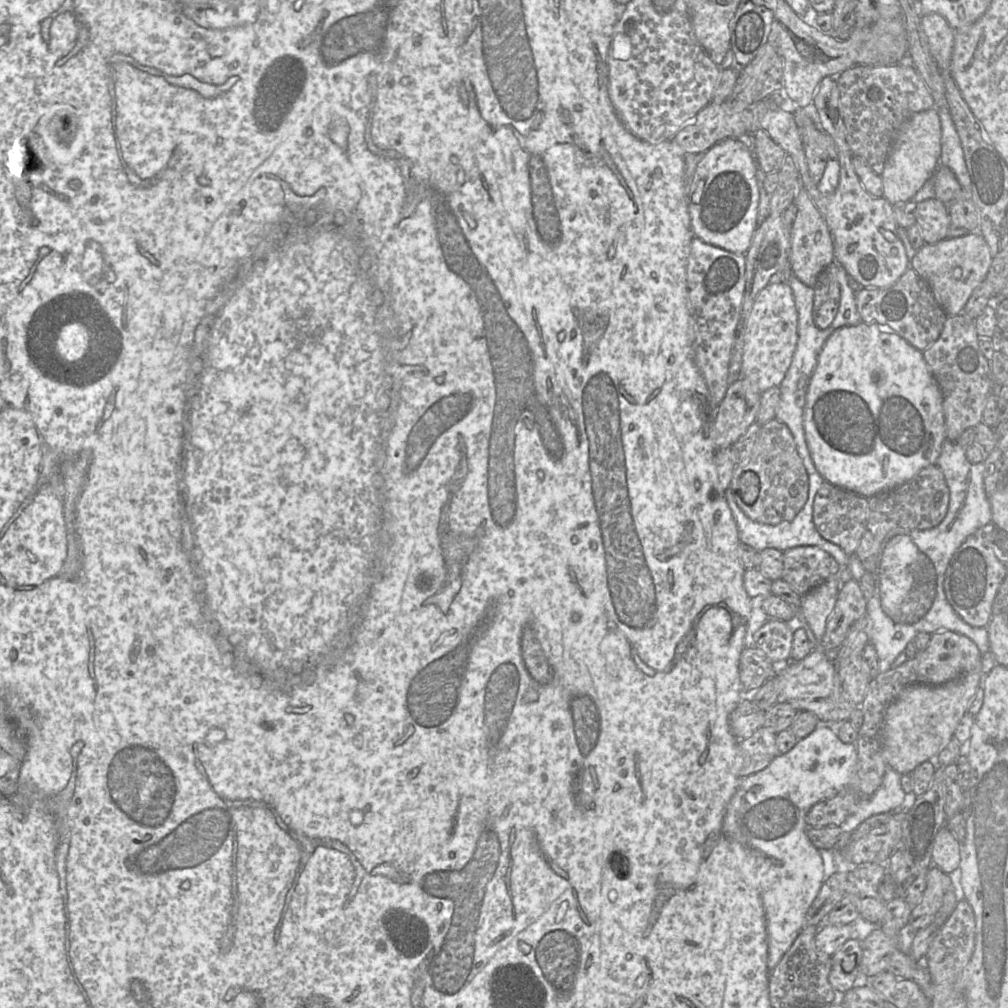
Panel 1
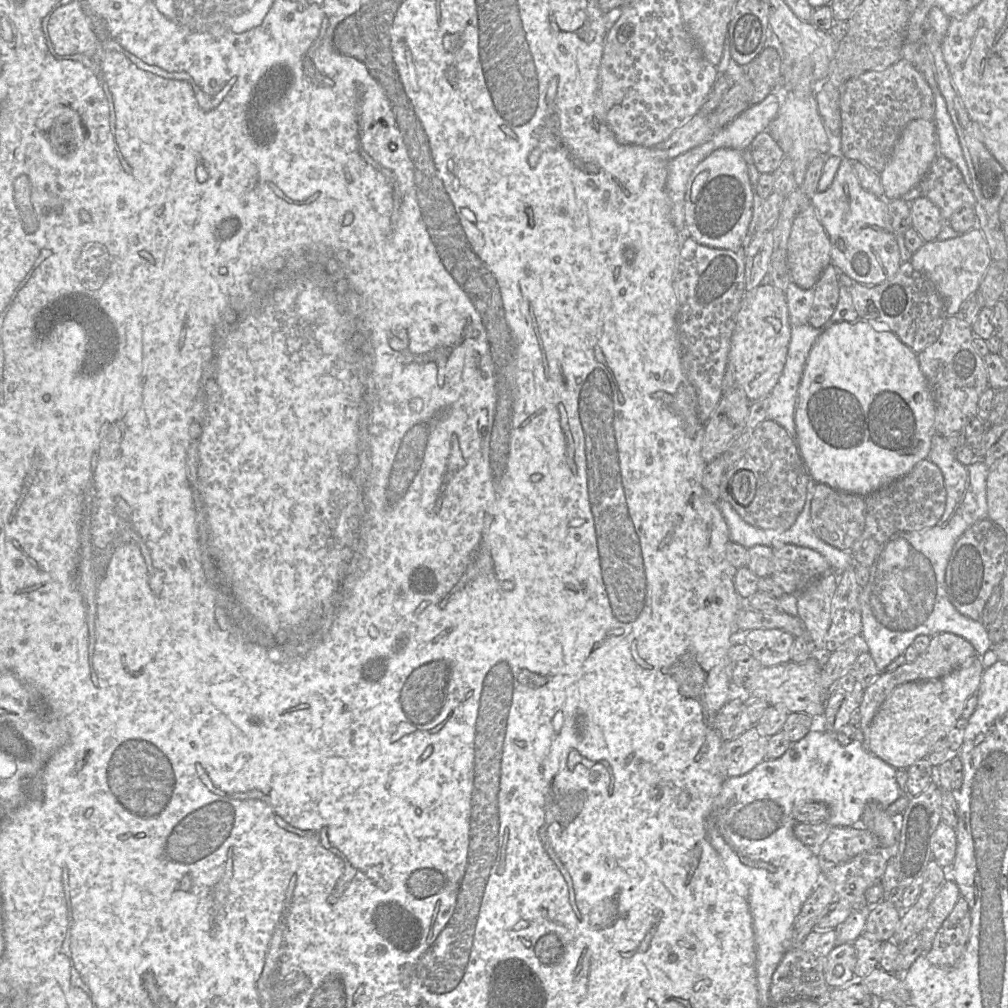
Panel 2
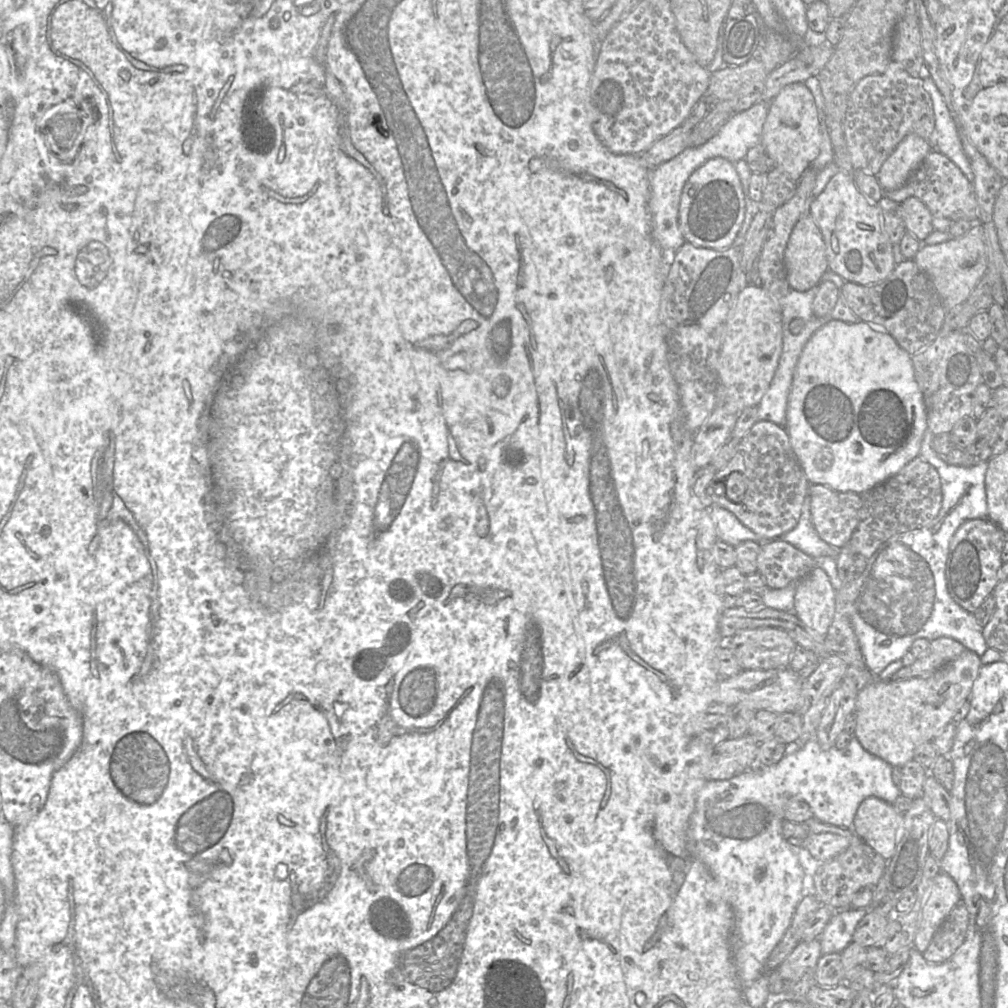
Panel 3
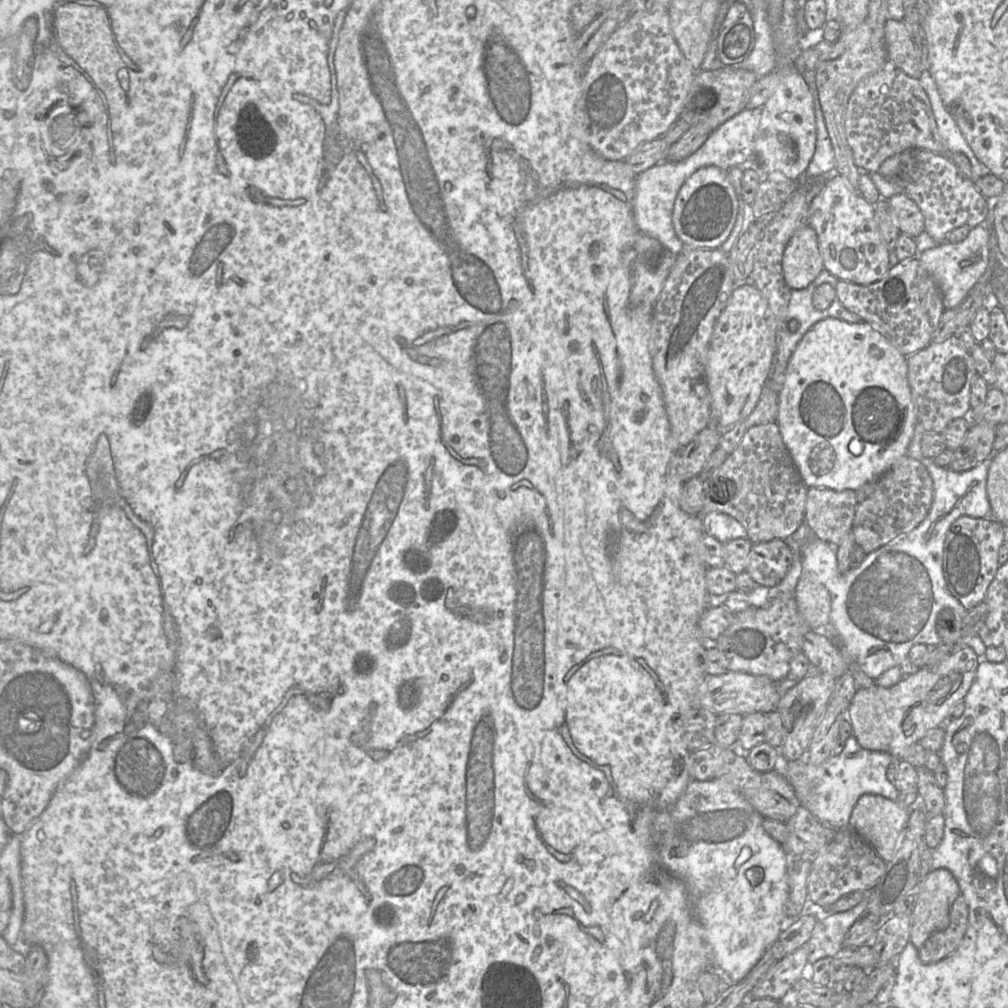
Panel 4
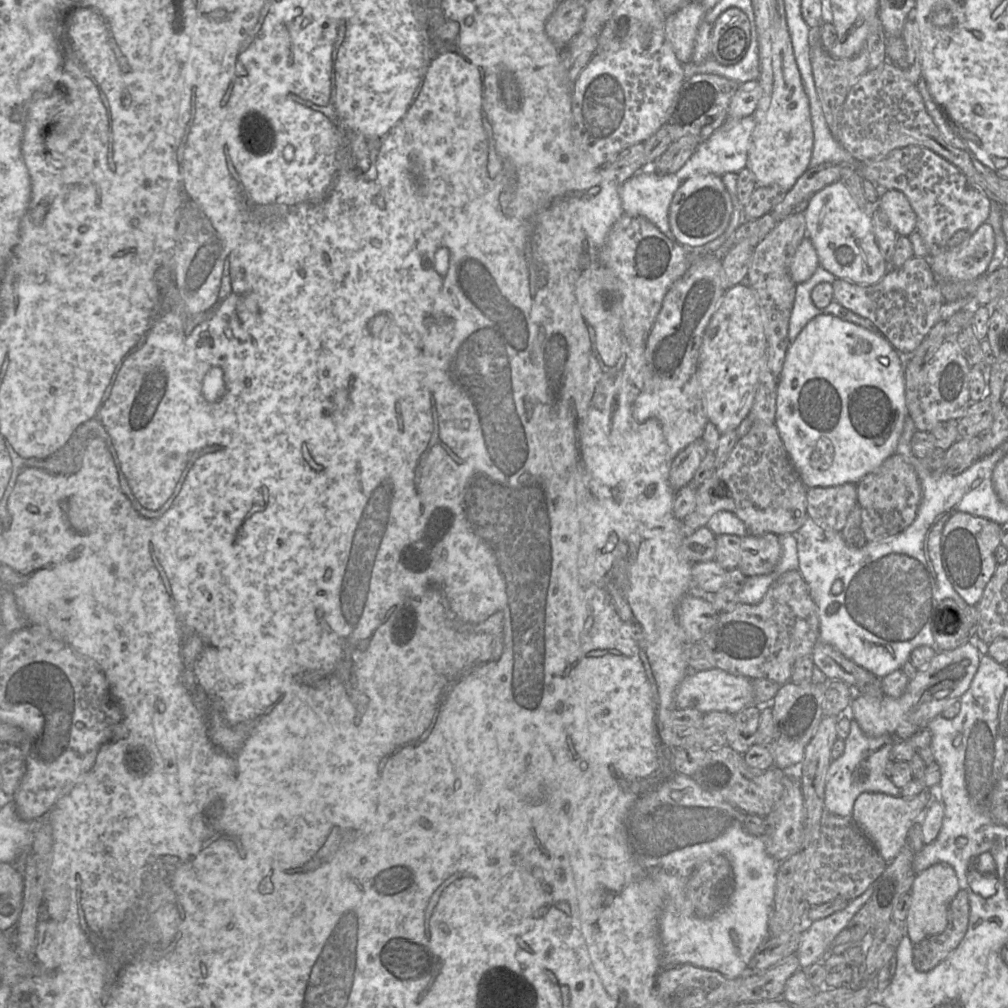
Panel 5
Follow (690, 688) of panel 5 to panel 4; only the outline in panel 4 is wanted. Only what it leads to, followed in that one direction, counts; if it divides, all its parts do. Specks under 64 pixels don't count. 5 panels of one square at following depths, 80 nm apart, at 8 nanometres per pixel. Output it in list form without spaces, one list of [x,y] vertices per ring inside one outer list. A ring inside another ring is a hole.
[[[728,671],[720,675],[706,674],[697,693],[700,707],[717,715],[721,713],[745,715],[752,712],[777,711],[779,701],[783,695],[778,682],[766,676],[740,671]]]

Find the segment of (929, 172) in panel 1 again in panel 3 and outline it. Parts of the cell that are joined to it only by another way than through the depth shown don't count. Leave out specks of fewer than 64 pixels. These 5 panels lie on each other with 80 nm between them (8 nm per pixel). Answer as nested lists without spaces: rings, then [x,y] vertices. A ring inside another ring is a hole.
[[[916,134],[904,137],[876,174],[882,190],[888,192],[904,186],[932,149],[929,141]]]

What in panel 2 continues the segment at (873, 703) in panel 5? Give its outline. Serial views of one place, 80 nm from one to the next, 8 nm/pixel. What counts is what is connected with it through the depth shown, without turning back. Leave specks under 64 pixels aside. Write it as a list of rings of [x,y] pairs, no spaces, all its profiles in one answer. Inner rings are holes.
[[[975,655],[960,668],[941,678],[907,682],[897,686],[881,705],[870,726],[865,730],[865,746],[872,754],[895,769],[907,769],[917,760],[925,758],[937,742],[946,739],[950,730],[960,719],[967,699],[977,692],[983,671],[981,656]]]

